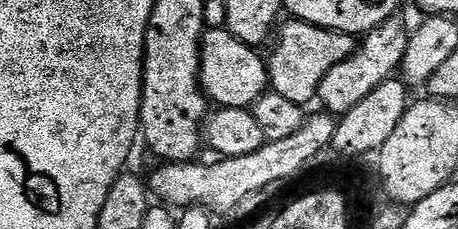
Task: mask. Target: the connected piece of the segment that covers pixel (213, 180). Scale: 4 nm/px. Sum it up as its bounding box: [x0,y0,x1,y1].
[147,113,337,213]

